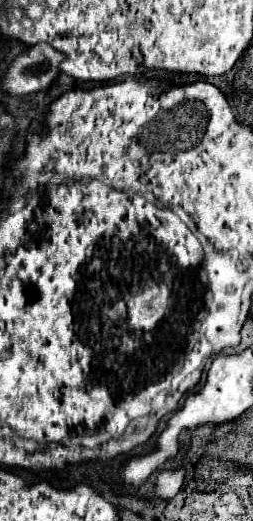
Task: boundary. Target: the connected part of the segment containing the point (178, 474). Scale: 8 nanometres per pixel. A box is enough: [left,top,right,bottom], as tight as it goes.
[155,469,185,501]

